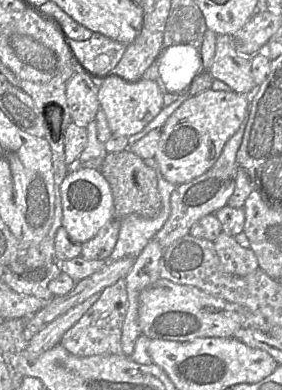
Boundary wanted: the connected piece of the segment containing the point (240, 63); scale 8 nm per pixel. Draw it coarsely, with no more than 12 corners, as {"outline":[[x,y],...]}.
{"outline":[[217,36],[208,71],[236,93],[258,87],[251,59],[236,52],[232,37]]}

